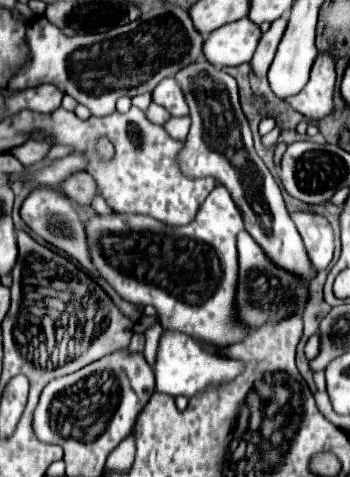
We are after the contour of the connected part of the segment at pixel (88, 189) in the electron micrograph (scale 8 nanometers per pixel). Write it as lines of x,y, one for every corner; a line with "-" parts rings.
86,171
72,173
68,179
64,179
64,183
60,183
60,189
66,197
74,199
80,205
90,205
94,195
98,193
96,191
96,181

